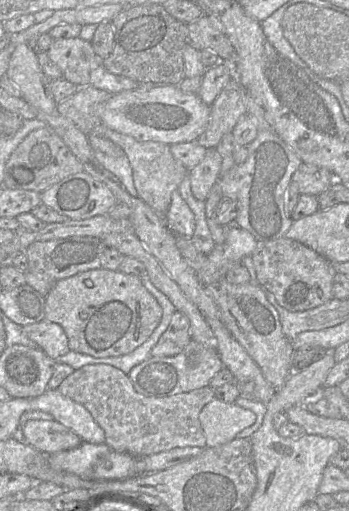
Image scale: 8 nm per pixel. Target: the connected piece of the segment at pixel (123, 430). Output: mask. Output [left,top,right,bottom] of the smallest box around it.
[57,364,215,458]

